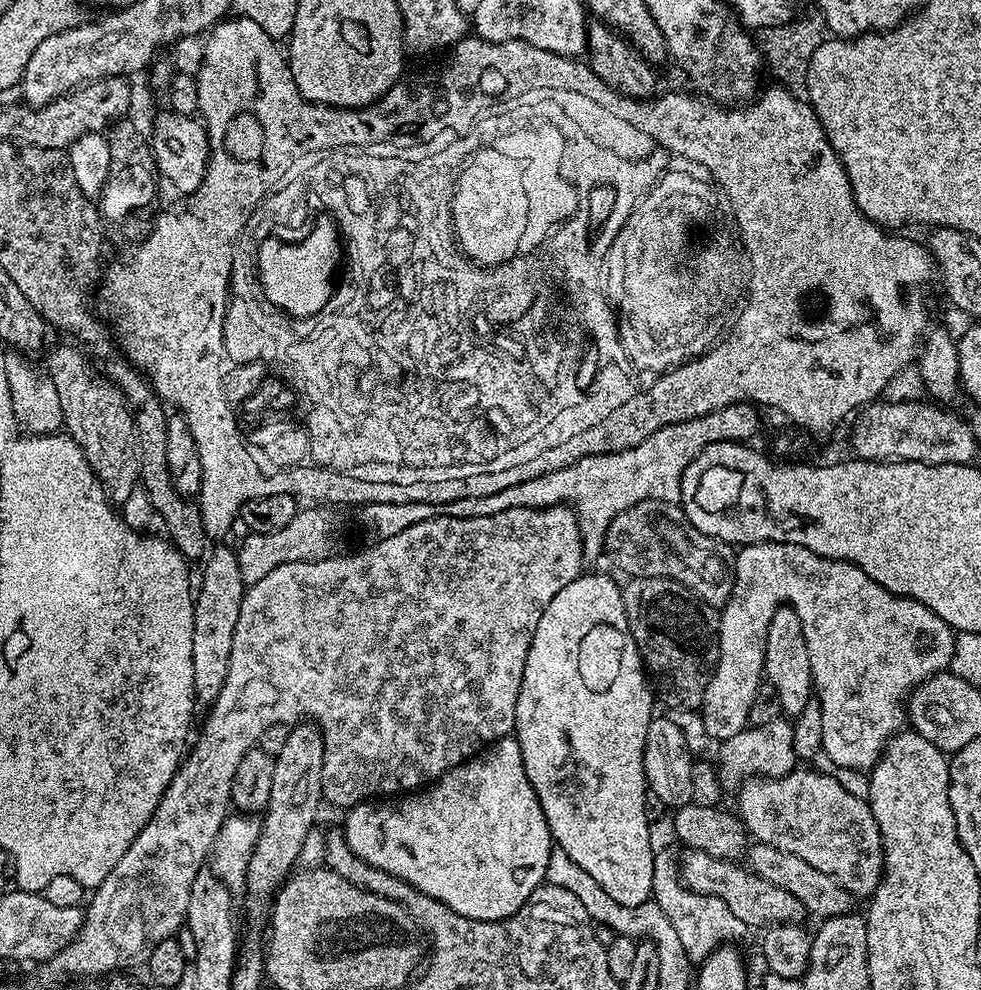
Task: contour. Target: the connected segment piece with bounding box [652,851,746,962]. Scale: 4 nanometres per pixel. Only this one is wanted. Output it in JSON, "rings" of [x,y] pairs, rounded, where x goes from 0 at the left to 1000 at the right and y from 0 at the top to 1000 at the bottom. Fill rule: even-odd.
{"rings":[[[681,861],[668,862],[667,887],[665,888],[665,905],[691,939],[695,956],[702,971],[717,972],[729,958],[735,957],[745,945],[754,945],[760,941],[760,934],[751,927],[731,905],[721,905],[718,901],[706,901],[694,888],[691,869]]]}

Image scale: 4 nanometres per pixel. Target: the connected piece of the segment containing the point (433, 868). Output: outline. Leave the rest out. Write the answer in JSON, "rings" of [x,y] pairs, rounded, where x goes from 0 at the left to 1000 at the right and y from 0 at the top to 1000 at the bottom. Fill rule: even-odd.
{"rings":[[[525,742],[513,743],[505,752],[492,757],[488,762],[481,765],[473,771],[463,774],[454,784],[450,784],[443,792],[435,797],[425,798],[419,802],[413,803],[412,808],[391,829],[387,832],[387,837],[379,836],[375,840],[375,815],[374,811],[362,813],[354,821],[355,829],[349,833],[351,845],[355,848],[355,854],[359,860],[359,865],[365,867],[368,865],[371,869],[376,869],[383,877],[388,877],[391,881],[397,881],[400,885],[405,885],[408,889],[413,889],[416,893],[421,893],[433,906],[449,909],[457,917],[467,923],[471,923],[480,929],[515,929],[517,925],[523,925],[524,922],[533,915],[540,907],[549,893],[556,892],[555,884],[557,875],[561,871],[561,863],[565,856],[563,839],[559,837],[559,831],[555,825],[552,814],[542,797],[540,786],[536,786],[536,774],[532,770],[532,758],[530,751],[527,749]]]}

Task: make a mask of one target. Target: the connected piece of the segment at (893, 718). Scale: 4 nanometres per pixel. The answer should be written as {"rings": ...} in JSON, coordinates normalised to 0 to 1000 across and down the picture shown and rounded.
{"rings":[[[759,549],[751,558],[754,559],[751,562],[749,559],[748,562],[748,601],[737,615],[734,624],[735,656],[746,663],[752,661],[754,655],[757,659],[765,658],[768,648],[771,647],[771,642],[762,642],[762,633],[766,632],[767,638],[771,638],[771,634],[782,635],[791,615],[805,611],[810,615],[820,632],[824,656],[826,657],[830,699],[833,704],[836,702],[836,747],[840,751],[841,760],[850,771],[858,776],[891,777],[893,772],[899,767],[901,757],[905,755],[906,747],[923,734],[923,704],[929,700],[931,695],[936,694],[940,688],[947,687],[949,683],[957,679],[964,679],[969,676],[970,662],[975,656],[976,639],[964,627],[956,624],[956,620],[949,618],[943,610],[937,610],[935,606],[930,605],[928,602],[916,602],[908,598],[903,592],[891,588],[891,584],[887,584],[887,580],[880,578],[874,570],[863,570],[861,566],[847,566],[841,562],[830,560],[821,554],[815,554],[811,549]]]}

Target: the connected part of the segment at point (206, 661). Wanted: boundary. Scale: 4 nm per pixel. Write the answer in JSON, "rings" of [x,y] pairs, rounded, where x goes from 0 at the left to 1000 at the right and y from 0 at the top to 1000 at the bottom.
{"rings":[[[220,554],[213,557],[207,567],[208,587],[203,587],[198,602],[198,697],[205,712],[214,713],[230,689],[230,677],[234,669],[234,655],[239,653],[239,632],[243,632],[243,616],[247,616],[247,604],[251,591],[247,576],[243,576],[241,554]]]}

